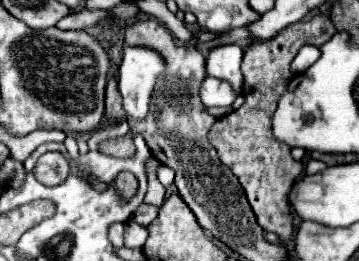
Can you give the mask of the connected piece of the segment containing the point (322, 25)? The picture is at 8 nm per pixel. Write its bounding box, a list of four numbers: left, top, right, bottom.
[208,16,336,242]

